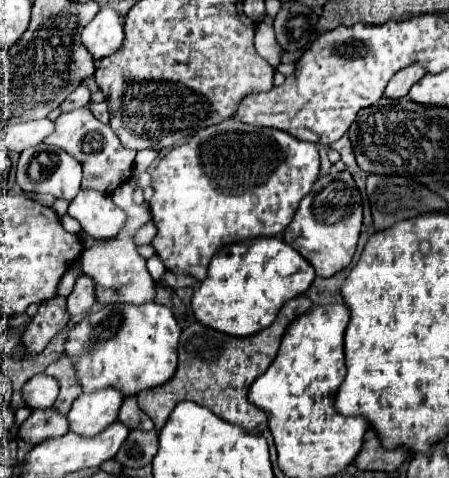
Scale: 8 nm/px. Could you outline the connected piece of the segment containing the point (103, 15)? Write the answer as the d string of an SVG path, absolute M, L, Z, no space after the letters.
M102 8L92 22L82 30L82 44L94 60L102 60L114 54L124 40L124 26L112 8Z

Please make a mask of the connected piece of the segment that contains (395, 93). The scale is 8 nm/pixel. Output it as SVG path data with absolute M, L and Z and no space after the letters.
M418 64L418 66L408 66L404 70L400 70L396 76L392 76L392 80L388 82L386 90L384 90L384 96L386 98L392 98L392 100L398 100L398 98L404 98L408 94L408 90L424 76L424 68Z

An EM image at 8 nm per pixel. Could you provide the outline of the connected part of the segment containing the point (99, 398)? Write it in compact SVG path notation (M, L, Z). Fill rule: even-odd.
M114 388L98 390L94 394L80 394L66 416L70 430L84 438L92 438L118 418L120 406L122 394Z

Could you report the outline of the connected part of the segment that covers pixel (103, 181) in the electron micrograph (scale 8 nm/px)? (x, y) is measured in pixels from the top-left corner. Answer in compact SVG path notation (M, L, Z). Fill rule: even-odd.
M88 106L72 112L62 112L54 122L54 132L44 140L44 144L60 146L64 152L68 152L72 158L76 158L82 164L82 170L84 170L82 188L112 194L132 174L136 152L124 148L118 136L112 132L112 128L96 120Z

